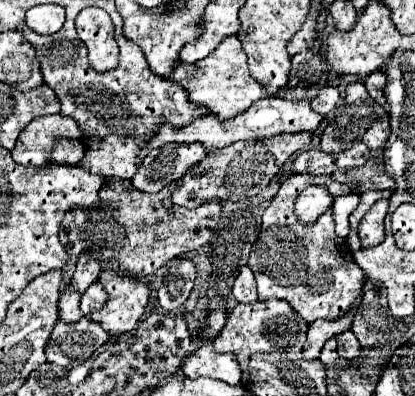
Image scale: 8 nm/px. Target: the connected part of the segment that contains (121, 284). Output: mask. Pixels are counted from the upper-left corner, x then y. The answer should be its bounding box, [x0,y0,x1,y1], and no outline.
[89,270,149,336]

